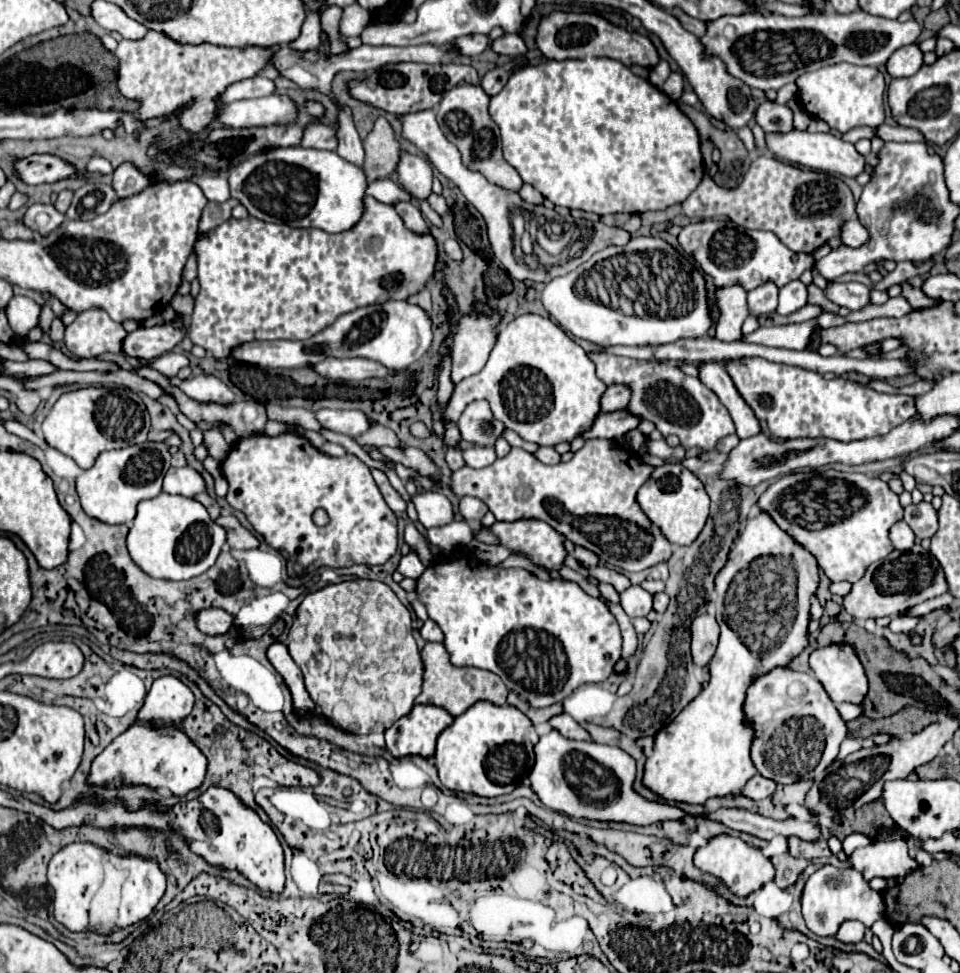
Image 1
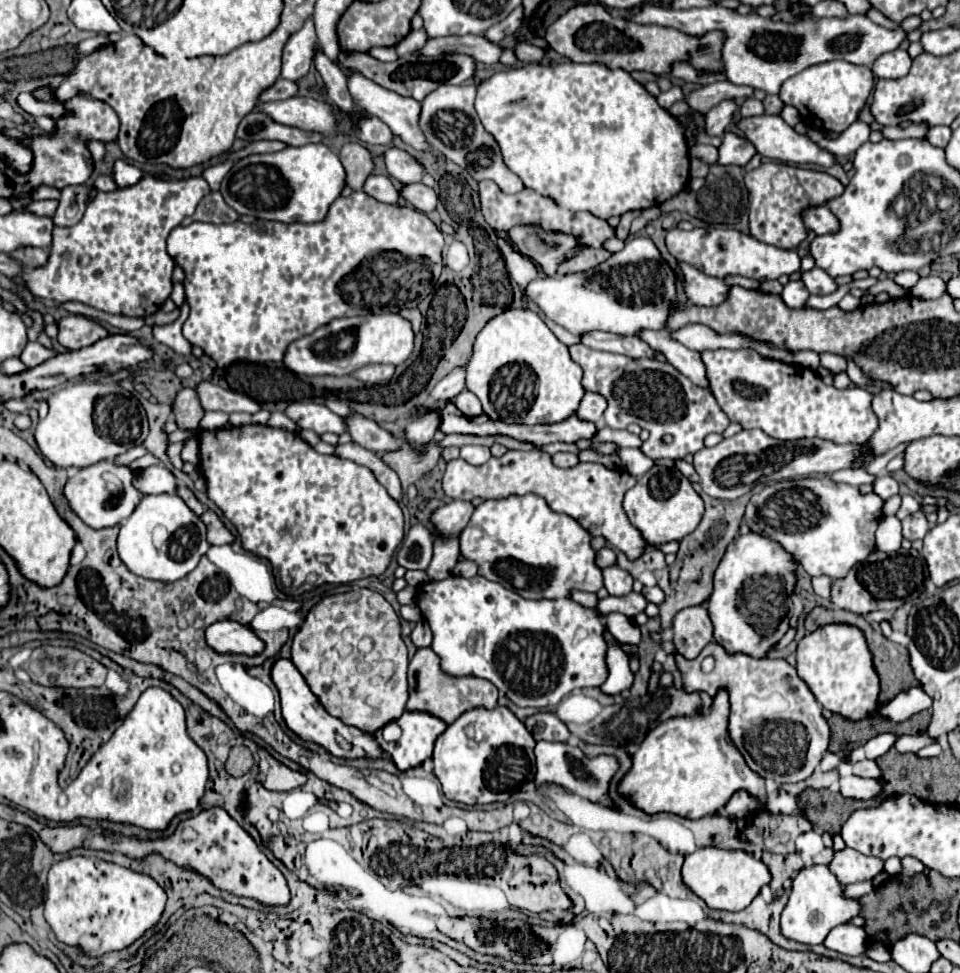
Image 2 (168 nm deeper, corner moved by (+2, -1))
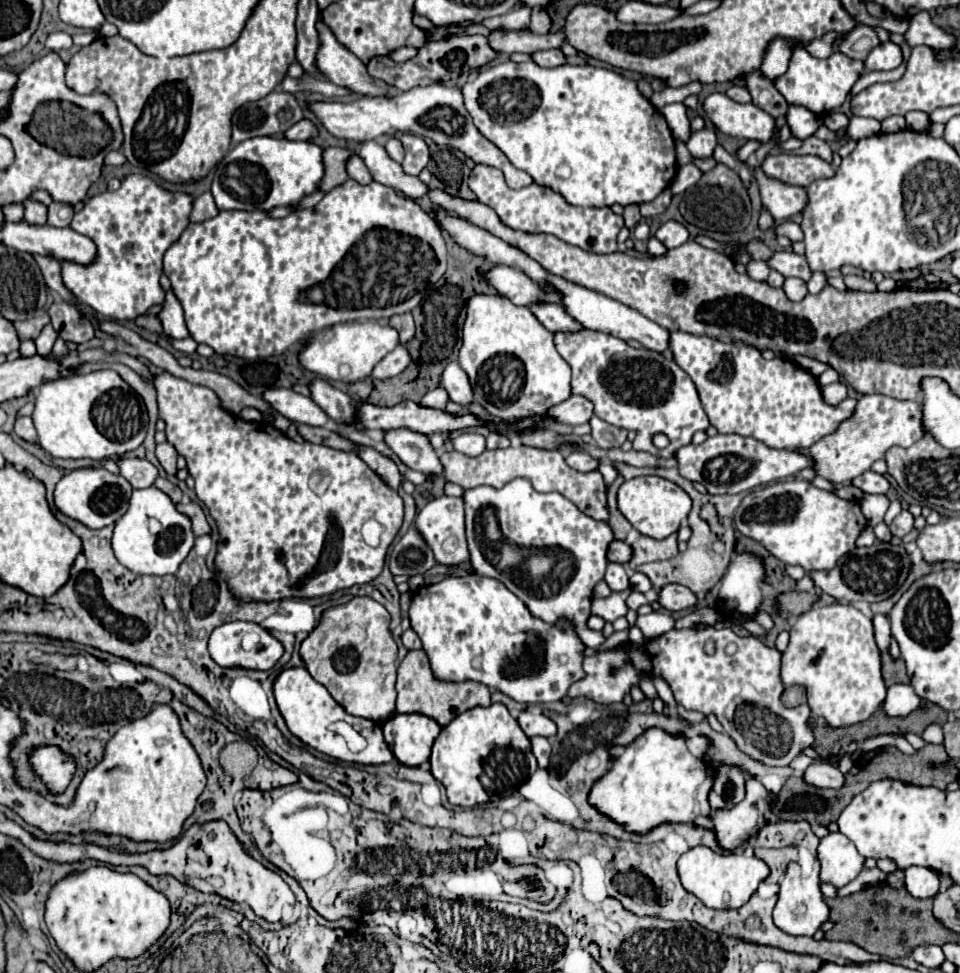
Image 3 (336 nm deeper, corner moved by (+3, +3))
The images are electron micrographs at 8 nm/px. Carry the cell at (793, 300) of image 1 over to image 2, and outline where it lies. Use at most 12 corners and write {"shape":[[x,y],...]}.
{"shape":[[787,282],[781,298],[789,308],[801,308],[809,298],[803,282]]}

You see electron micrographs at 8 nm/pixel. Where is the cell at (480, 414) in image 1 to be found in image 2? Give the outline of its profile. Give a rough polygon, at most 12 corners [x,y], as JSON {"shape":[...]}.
{"shape":[[469,390],[457,394],[455,404],[463,414],[483,412],[479,398]]}

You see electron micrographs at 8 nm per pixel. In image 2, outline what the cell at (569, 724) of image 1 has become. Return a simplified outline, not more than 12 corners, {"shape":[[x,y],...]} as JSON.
{"shape":[[537,712],[525,726],[539,740],[567,742],[567,726],[553,712]]}

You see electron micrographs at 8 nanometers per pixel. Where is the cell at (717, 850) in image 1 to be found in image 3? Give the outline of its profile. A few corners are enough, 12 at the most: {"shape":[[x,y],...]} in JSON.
{"shape":[[696,846],[682,886],[708,908],[740,908],[768,878],[756,856]]}

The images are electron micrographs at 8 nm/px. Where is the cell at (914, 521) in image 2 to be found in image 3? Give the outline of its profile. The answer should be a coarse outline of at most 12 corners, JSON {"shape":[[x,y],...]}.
{"shape":[[908,510],[890,524],[892,534],[906,536],[914,528],[914,516]]}

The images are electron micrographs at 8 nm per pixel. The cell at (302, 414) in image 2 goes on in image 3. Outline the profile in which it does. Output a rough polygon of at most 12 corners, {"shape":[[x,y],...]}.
{"shape":[[272,388],[264,400],[296,424],[326,426],[328,414],[294,390]]}

